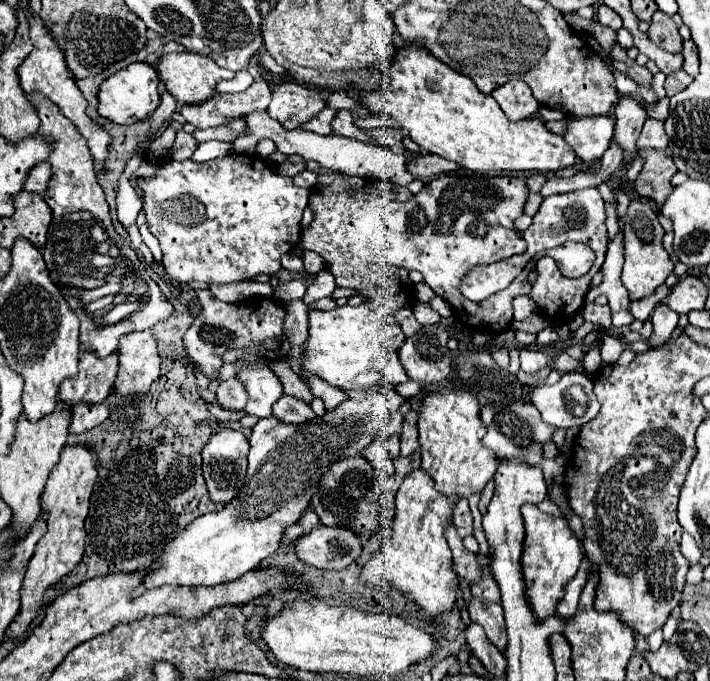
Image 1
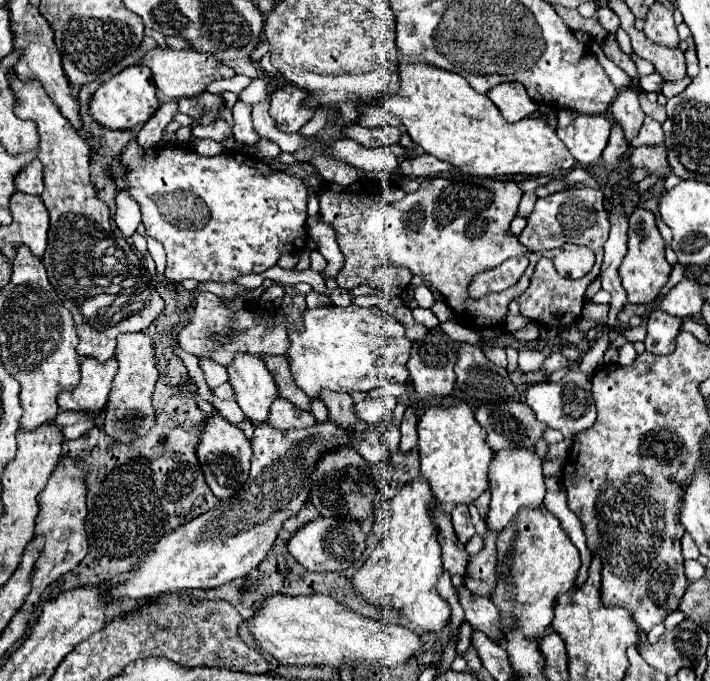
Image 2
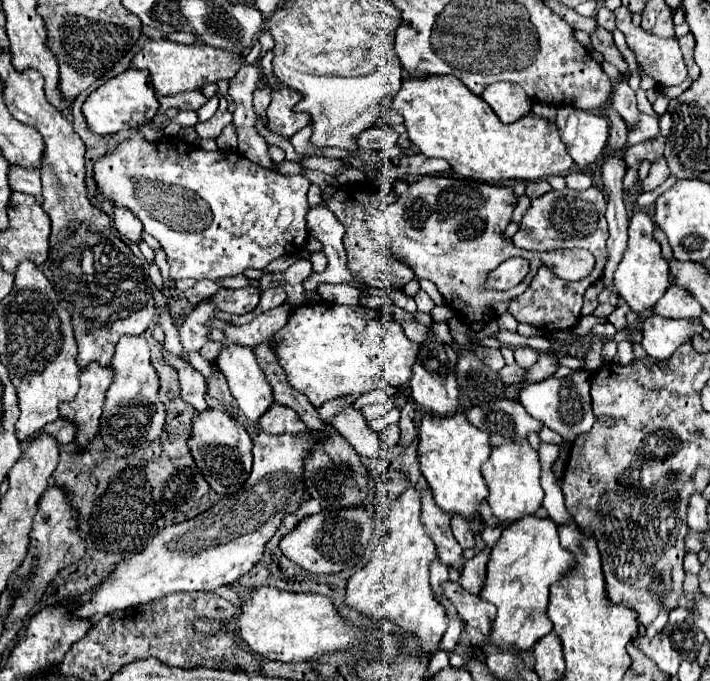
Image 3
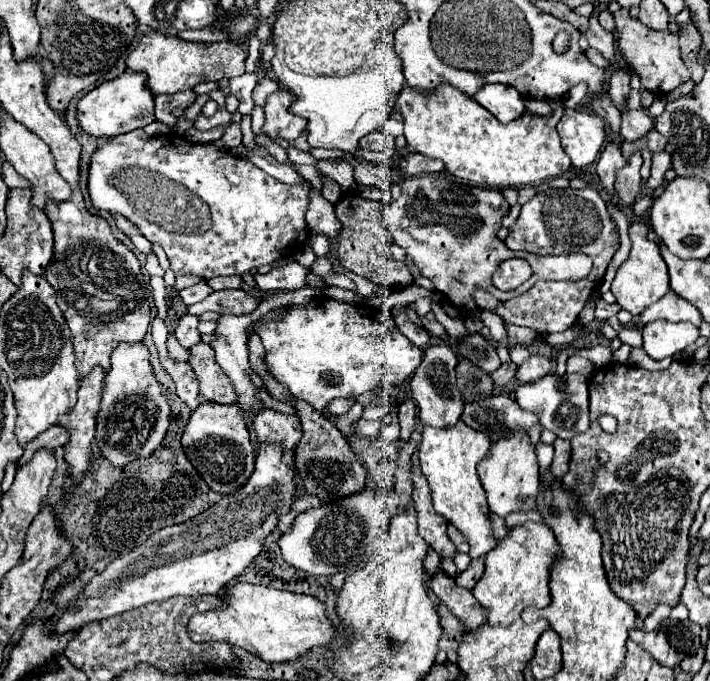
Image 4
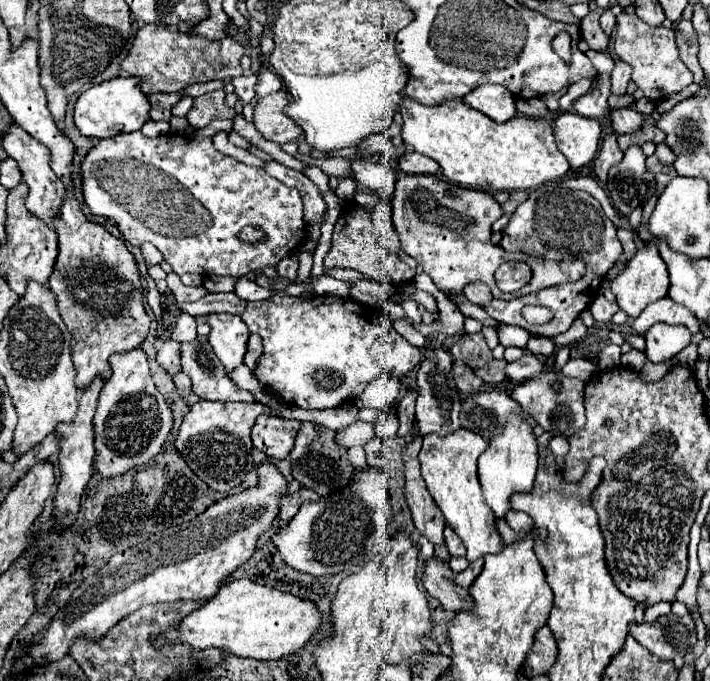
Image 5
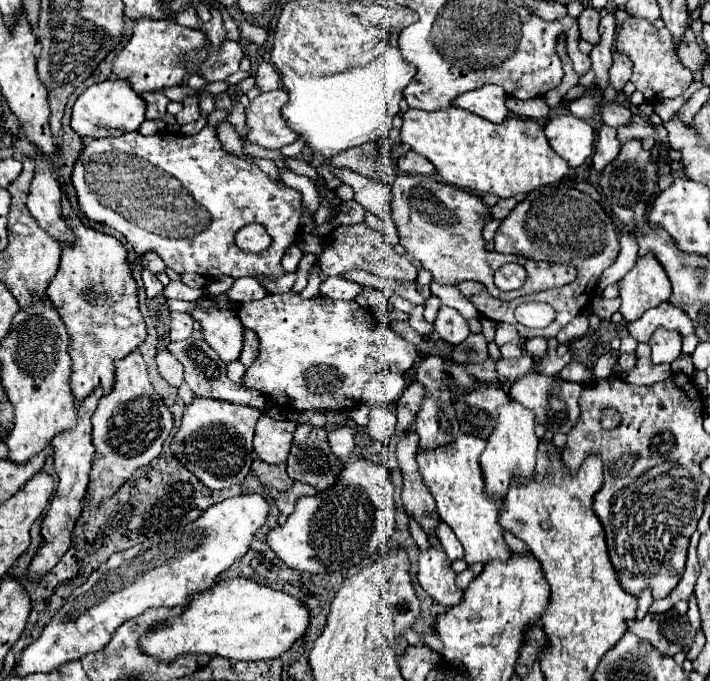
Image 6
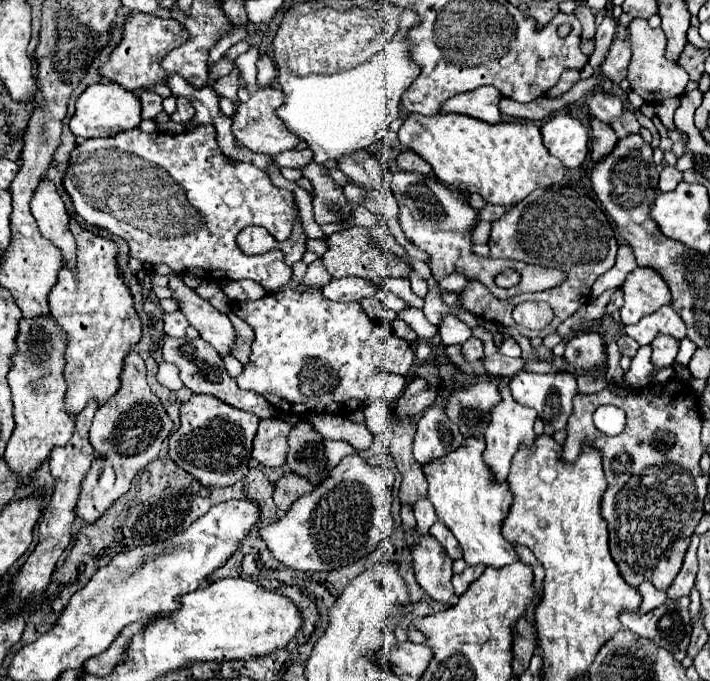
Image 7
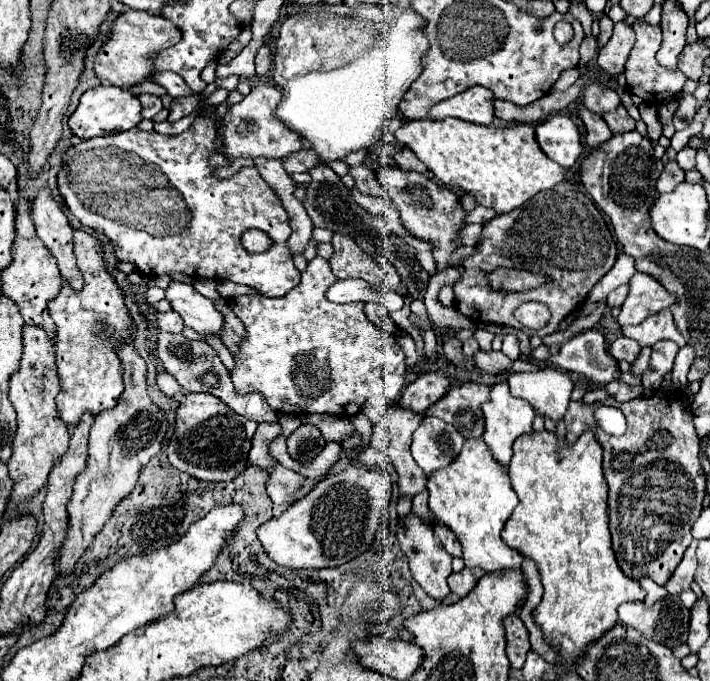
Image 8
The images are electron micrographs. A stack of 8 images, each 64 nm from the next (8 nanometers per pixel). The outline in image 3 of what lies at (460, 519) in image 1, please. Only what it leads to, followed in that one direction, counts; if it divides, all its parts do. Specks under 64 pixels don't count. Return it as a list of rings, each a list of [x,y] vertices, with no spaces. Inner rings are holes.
[[[456,516],[456,518],[452,518],[450,528],[452,528],[452,534],[454,534],[456,542],[458,542],[458,544],[460,544],[464,550],[474,546],[472,532],[470,532],[470,528],[468,528],[468,522],[466,522],[466,520],[460,520],[460,516]]]

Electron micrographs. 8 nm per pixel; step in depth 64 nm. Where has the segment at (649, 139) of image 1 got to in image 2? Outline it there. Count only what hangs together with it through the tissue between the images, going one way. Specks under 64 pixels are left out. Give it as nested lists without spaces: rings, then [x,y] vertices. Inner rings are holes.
[[[646,116],[646,120],[644,120],[640,132],[638,132],[638,136],[632,138],[632,146],[642,146],[642,144],[654,146],[654,144],[660,144],[660,142],[664,142],[662,126],[656,120],[652,120],[652,118]]]

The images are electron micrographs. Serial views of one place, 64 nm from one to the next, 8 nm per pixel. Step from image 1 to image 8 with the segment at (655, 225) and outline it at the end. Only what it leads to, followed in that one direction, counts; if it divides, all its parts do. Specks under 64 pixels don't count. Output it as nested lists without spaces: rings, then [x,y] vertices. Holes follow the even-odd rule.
[[[636,272],[630,280],[630,292],[626,302],[620,308],[618,324],[640,324],[648,316],[670,308],[674,304],[674,296],[664,290],[664,286],[656,284],[650,276],[644,276],[642,272]]]

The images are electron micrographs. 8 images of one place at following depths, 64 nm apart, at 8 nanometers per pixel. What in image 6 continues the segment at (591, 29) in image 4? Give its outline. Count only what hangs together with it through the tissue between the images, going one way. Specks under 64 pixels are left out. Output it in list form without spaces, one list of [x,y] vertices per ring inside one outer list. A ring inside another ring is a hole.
[[[584,8],[582,14],[578,16],[578,24],[580,24],[580,32],[582,32],[582,40],[590,42],[590,44],[598,44],[600,42],[600,34],[598,34],[598,10],[594,8]]]

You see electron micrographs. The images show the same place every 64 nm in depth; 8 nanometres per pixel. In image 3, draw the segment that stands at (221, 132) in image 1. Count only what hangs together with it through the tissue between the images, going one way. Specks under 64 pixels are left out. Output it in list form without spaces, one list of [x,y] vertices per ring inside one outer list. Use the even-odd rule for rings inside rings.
[[[216,92],[216,96],[220,98],[220,106],[218,106],[216,114],[214,114],[210,120],[198,122],[198,124],[194,126],[194,130],[200,134],[200,138],[216,138],[216,136],[220,136],[220,132],[232,122],[232,114],[228,112],[228,102],[226,102],[226,98],[224,98],[220,92]]]

